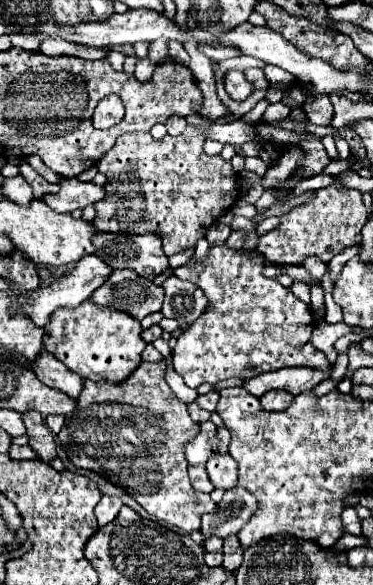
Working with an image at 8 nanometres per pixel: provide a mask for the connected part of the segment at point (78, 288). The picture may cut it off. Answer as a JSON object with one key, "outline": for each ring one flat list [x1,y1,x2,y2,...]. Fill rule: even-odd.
{"outline":[[85,255,83,259,79,259,77,267,73,267,71,271,67,271,65,275,61,275,55,283,51,283,47,287,39,287,37,291,33,291,29,301,25,297,17,297,17,303,33,319,33,323,37,327,45,327,45,323,49,323,49,317,51,317,51,313,55,309,59,309,59,307,77,307,79,303,83,303,85,299,89,299,91,293,109,279,111,271,113,269,105,261,101,261,97,255]]}

